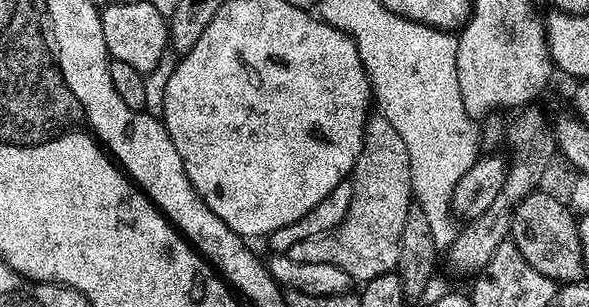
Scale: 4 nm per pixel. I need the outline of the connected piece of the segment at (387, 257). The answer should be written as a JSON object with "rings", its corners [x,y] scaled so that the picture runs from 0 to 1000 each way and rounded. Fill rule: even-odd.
{"rings":[[[649,368],[626,384],[618,423],[615,498],[601,537],[594,573],[598,638],[594,681],[581,733],[560,759],[540,772],[520,772],[506,798],[492,798],[489,827],[499,857],[535,857],[545,863],[574,863],[606,925],[626,922],[649,889],[672,879],[677,788],[683,785],[683,746],[689,730],[691,687],[703,664],[699,593],[696,590],[696,511],[676,420]]]}

